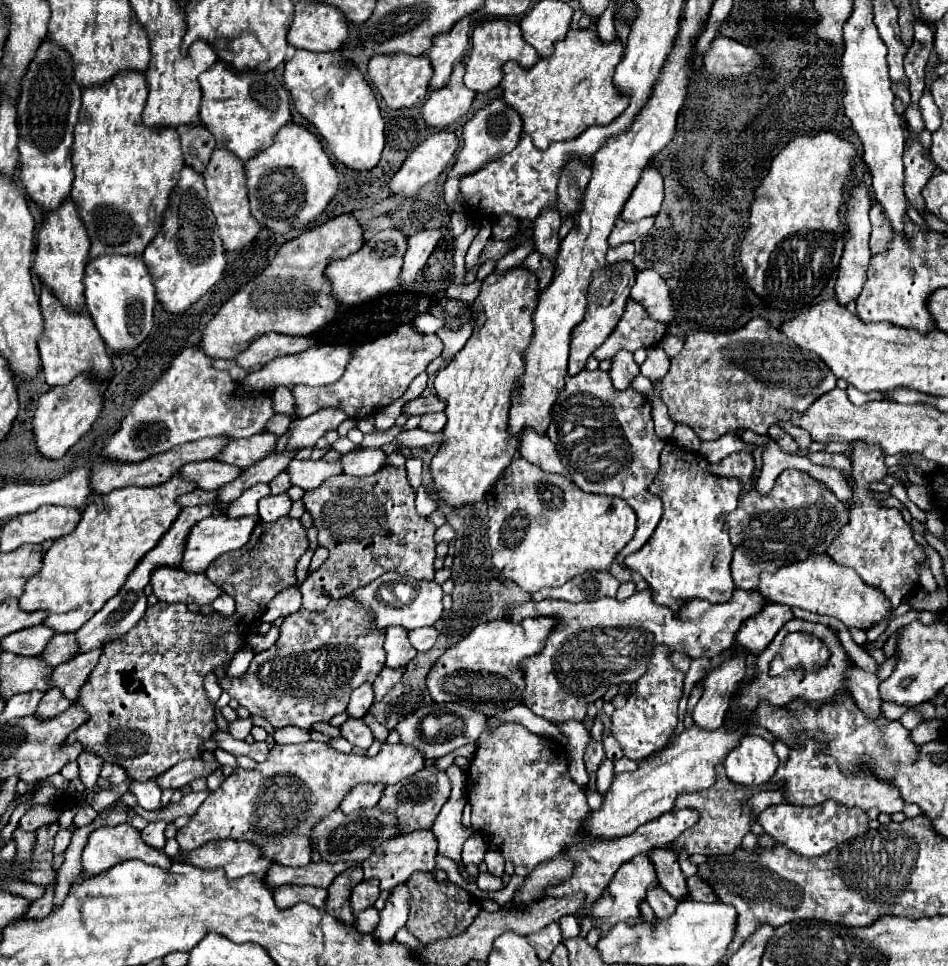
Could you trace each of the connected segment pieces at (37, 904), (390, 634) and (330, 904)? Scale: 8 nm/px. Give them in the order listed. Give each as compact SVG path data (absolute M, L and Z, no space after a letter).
M47 885L45 889L47 889L45 897L33 901L33 905L31 905L31 909L27 911L25 919L43 919L43 917L47 917L47 915L51 913L51 901L53 901L53 889L55 889L55 887L53 887L53 885Z
M389 627L387 629L387 637L385 637L385 651L387 651L387 667L405 667L415 655L417 651L413 649L413 645L407 639L405 627Z
M359 865L349 869L349 871L345 871L345 873L341 873L331 883L331 887L327 889L329 897L327 897L325 911L329 915L337 917L337 921L355 923L355 915L353 915L353 909L351 909L351 891L361 881L363 881L363 871L361 871Z

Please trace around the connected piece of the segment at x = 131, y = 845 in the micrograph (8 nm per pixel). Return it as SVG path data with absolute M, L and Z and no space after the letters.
M123 823L123 825L117 825L117 827L101 827L101 829L93 831L87 847L83 849L83 869L87 873L93 873L93 875L105 873L109 867L115 867L117 863L123 863L123 861L129 861L129 859L141 859L143 863L157 865L161 869L169 869L171 863L173 863L163 851L149 847L141 839L141 833L135 827L131 827L129 823Z

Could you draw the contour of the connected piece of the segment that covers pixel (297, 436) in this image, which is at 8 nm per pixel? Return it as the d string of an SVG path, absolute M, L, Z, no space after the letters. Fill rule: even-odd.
M335 407L321 409L315 415L309 415L309 417L303 417L303 419L295 419L289 427L291 439L289 439L287 449L313 447L319 437L323 437L331 429L337 429L345 419L349 419L345 415L345 411L335 409Z

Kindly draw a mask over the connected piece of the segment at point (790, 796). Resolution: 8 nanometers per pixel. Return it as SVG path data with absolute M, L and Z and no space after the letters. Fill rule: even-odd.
M809 739L805 745L801 747L793 747L789 753L789 759L785 763L779 765L773 781L783 779L785 787L777 789L777 791L763 791L757 793L749 799L749 807L753 811L753 815L759 815L765 807L771 805L779 805L779 803L789 803L789 805L821 805L829 799L833 799L835 803L847 803L847 807L861 807L863 811L875 807L881 813L897 813L903 811L903 799L901 793L897 791L897 787L893 787L891 783L877 779L877 775L873 773L873 765L871 761L863 761L857 765L855 771L839 771L835 767L815 767L813 765L813 757L825 751L825 743L813 743L813 739Z

